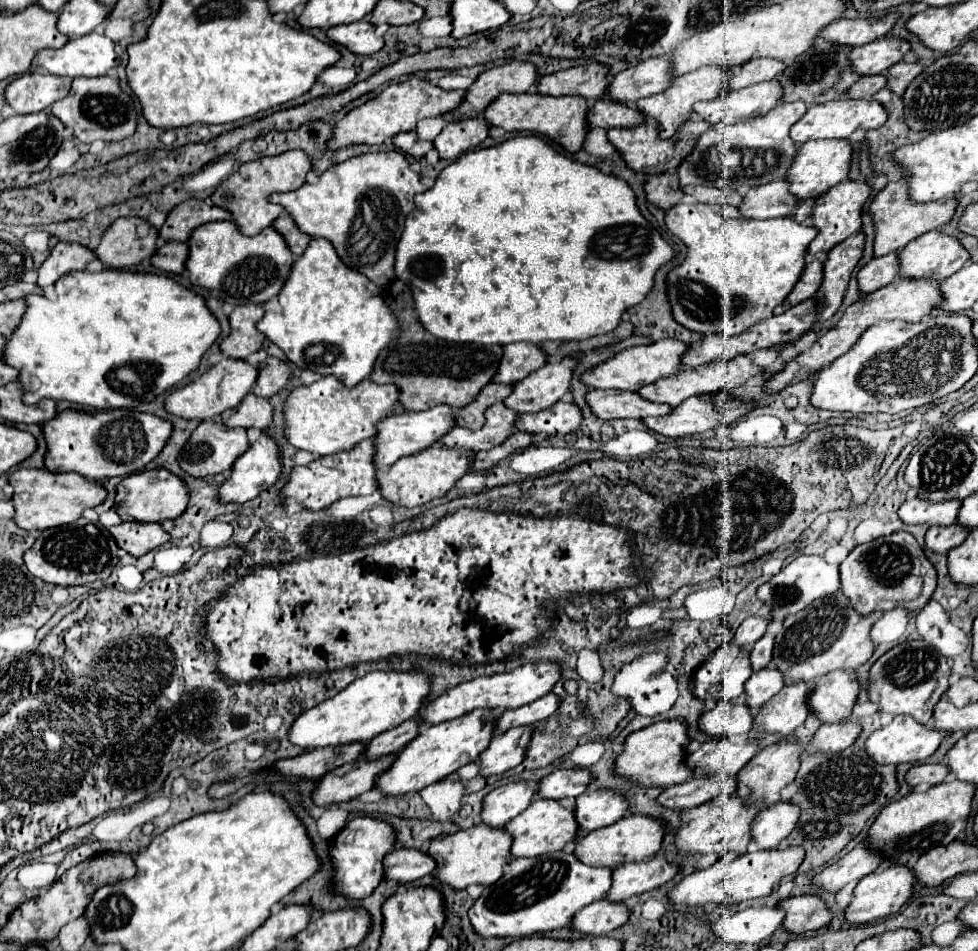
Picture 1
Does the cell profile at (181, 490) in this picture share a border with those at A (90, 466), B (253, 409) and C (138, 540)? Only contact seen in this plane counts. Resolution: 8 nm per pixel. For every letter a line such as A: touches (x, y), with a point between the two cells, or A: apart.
A: touches (134, 473)
B: apart
C: touches (142, 521)

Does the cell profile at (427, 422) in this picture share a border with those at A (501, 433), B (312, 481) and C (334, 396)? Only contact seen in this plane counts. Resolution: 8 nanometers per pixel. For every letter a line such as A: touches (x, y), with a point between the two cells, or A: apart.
A: touches (446, 433)
B: touches (374, 453)
C: touches (379, 422)

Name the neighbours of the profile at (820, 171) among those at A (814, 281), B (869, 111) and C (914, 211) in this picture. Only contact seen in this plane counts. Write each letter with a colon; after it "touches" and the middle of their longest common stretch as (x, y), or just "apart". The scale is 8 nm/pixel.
A: apart
B: touches (824, 138)
C: apart

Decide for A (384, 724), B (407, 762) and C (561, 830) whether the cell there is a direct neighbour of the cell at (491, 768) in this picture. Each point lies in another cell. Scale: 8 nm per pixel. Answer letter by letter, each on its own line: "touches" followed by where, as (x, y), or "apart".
A: apart
B: touches (487, 746)
C: apart

